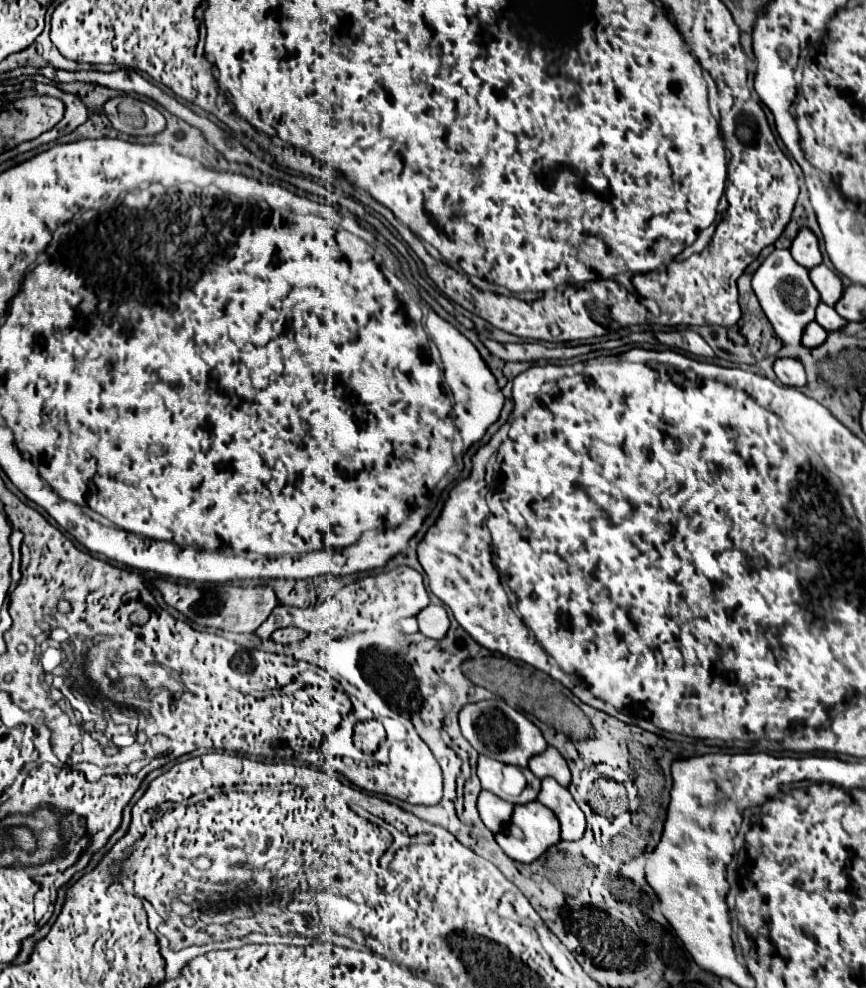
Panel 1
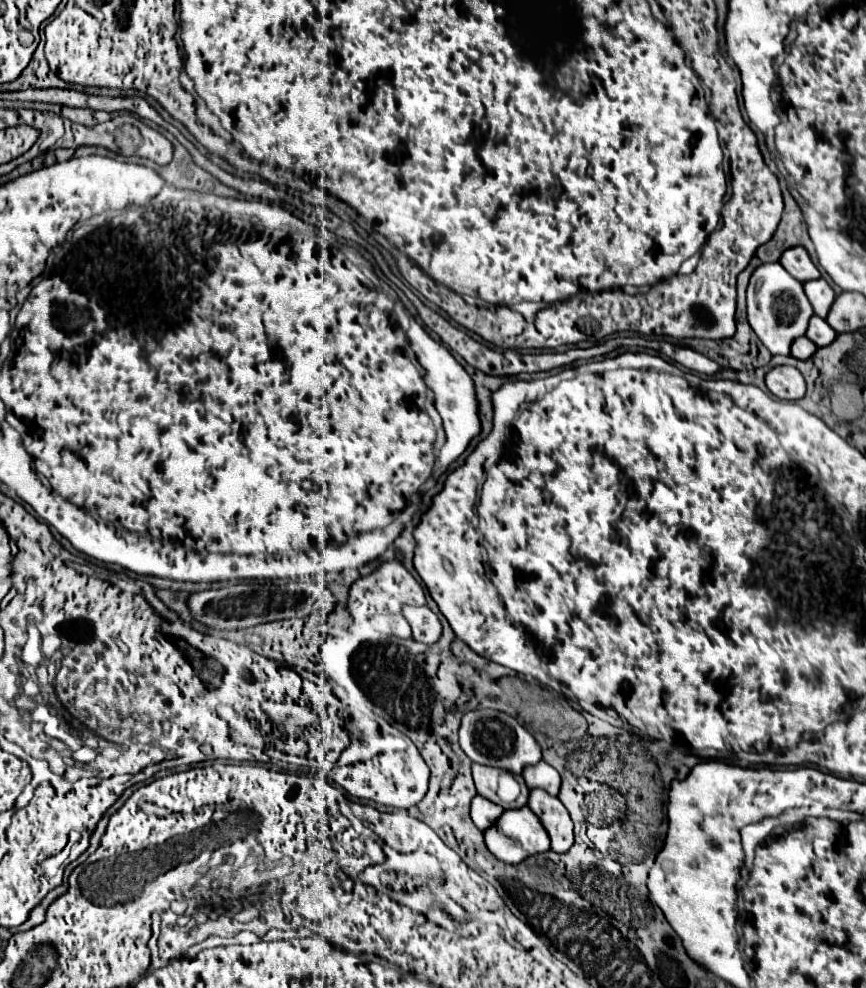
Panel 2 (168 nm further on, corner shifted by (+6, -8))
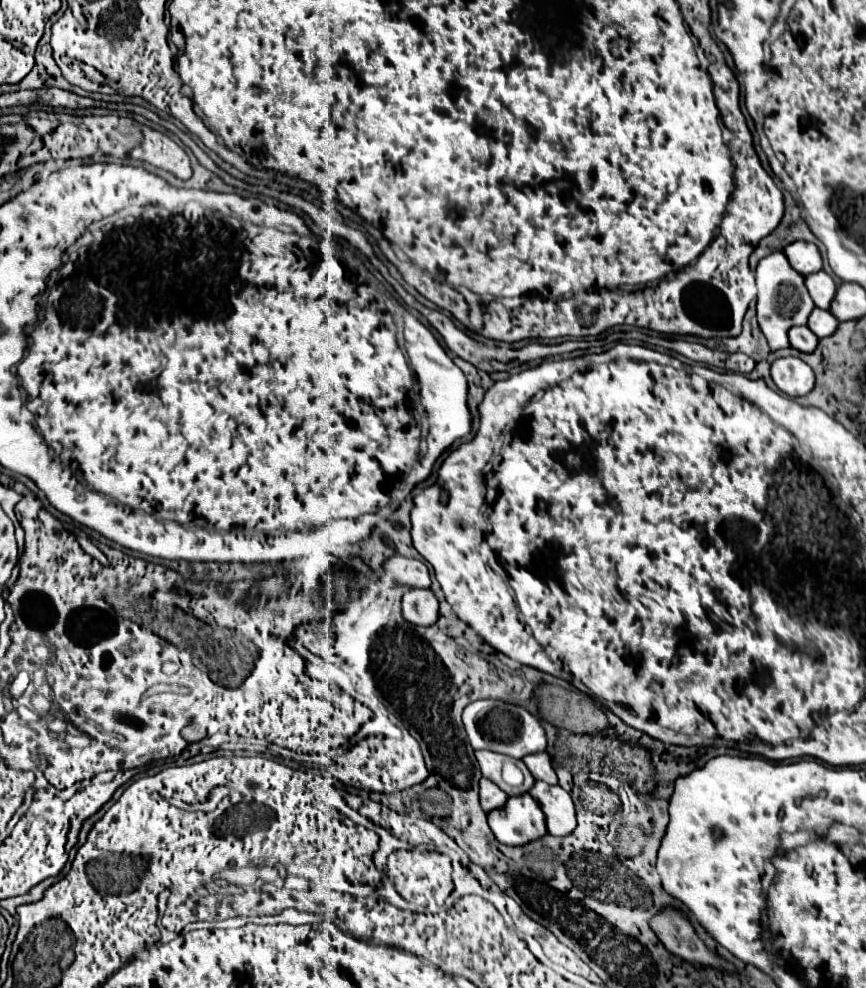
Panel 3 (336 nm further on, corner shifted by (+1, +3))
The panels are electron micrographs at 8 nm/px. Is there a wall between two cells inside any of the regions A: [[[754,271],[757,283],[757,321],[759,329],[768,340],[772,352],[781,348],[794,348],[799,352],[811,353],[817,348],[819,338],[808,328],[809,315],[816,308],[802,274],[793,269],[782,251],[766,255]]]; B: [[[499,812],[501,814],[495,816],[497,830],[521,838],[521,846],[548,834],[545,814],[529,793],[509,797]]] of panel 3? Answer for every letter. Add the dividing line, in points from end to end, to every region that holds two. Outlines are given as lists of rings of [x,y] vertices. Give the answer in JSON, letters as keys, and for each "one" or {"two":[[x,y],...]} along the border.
{"A":{"two":[[806,325],[795,325],[787,332],[790,346]]},"B":"one"}

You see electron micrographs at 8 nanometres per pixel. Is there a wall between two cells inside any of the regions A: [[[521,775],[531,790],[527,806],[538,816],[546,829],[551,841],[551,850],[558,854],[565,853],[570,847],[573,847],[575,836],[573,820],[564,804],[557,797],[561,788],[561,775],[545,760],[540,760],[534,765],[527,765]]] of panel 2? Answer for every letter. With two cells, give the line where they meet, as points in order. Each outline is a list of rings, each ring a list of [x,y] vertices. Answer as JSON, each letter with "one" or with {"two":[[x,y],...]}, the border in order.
{"A":{"two":[[531,790],[538,787],[556,796]]}}

